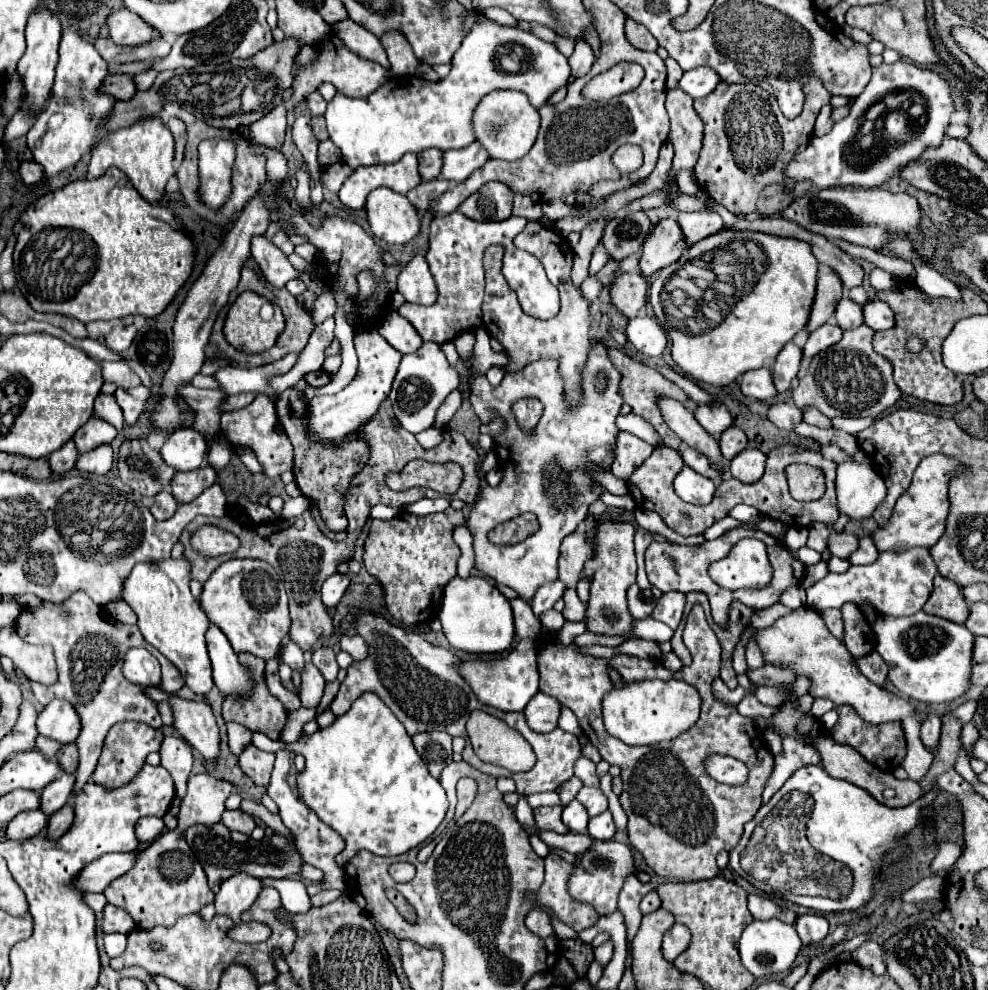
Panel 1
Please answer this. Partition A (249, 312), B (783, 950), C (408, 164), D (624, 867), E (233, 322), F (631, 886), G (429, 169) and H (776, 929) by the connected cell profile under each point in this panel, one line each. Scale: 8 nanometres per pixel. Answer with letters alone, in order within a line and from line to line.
A E
B H
C
D
F
G

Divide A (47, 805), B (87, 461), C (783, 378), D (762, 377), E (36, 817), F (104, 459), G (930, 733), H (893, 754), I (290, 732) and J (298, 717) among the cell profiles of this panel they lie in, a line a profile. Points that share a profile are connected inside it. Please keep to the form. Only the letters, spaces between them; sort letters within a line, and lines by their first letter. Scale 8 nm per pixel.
A
B F
C
D
E
G
H
I J

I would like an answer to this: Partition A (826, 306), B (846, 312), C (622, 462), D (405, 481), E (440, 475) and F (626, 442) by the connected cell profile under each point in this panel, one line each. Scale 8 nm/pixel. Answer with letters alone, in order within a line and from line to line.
A
B
C F
D E

